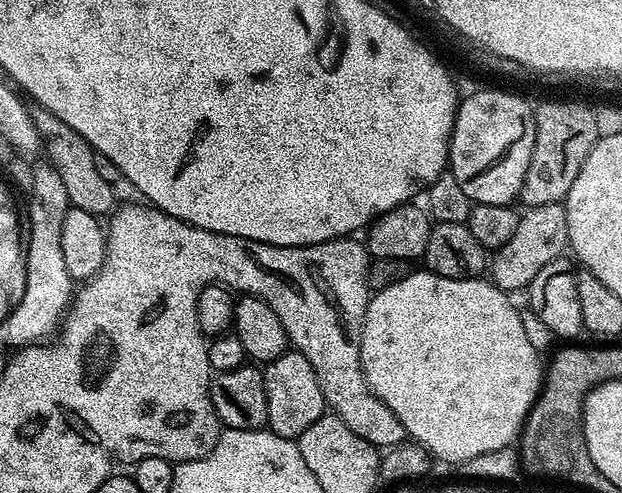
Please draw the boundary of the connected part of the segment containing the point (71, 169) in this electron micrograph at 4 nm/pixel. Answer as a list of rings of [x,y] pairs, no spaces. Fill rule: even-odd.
[[[33,109],[32,119],[40,133],[43,151],[46,154],[48,152],[47,161],[58,172],[58,176],[62,176],[62,184],[66,187],[69,203],[82,208],[82,212],[90,212],[97,216],[111,215],[117,205],[116,194],[112,191],[115,189],[113,183],[102,180],[100,173],[97,173],[97,167],[94,164],[96,151],[93,150],[92,145],[82,136],[78,136],[74,128],[58,120],[58,116],[54,116],[48,110]]]

